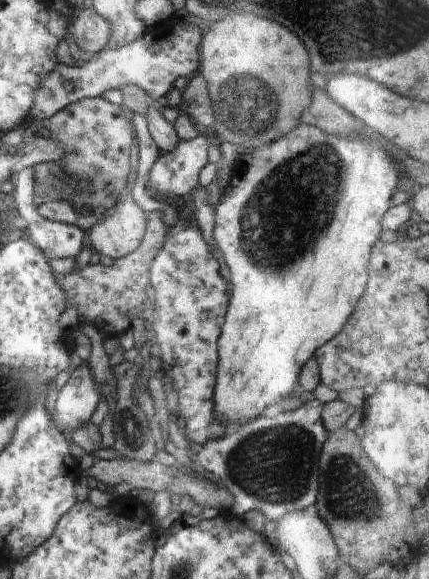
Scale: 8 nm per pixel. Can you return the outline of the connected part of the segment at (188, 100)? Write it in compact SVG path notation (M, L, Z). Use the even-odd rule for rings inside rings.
M198 74L188 82L188 88L182 94L182 112L186 112L194 122L204 124L206 128L214 124L212 104L206 88L206 80Z

